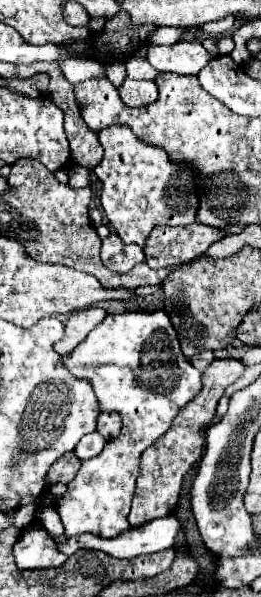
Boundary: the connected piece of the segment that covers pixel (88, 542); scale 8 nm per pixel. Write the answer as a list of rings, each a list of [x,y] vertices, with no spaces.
[[[168,515],[166,519],[154,519],[154,523],[146,523],[146,527],[134,527],[132,531],[120,535],[118,539],[96,539],[94,535],[78,535],[56,543],[56,547],[66,555],[72,555],[78,549],[94,549],[104,551],[110,557],[130,559],[174,547],[178,531],[180,531],[178,519],[174,515]]]

